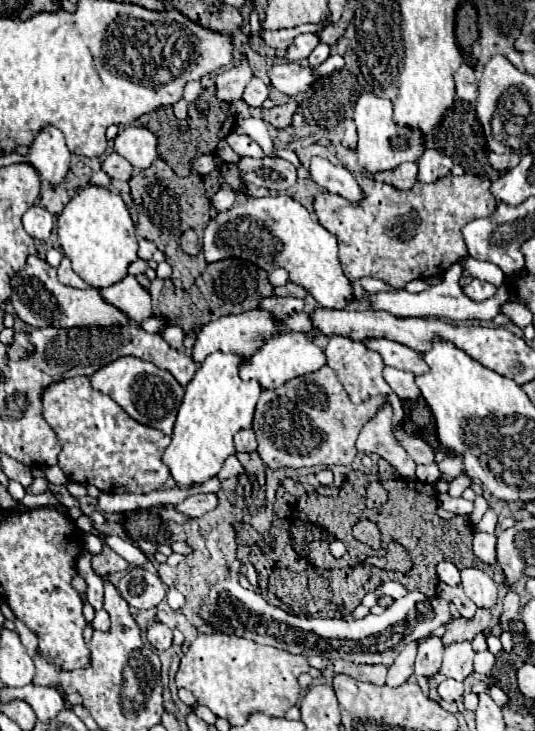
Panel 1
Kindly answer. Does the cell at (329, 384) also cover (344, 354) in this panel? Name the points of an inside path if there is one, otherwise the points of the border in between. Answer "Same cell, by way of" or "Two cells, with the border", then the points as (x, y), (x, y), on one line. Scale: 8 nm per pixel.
Two cells, with the border (327, 365), (336, 373), (352, 402), (361, 404), (372, 398), (372, 396), (388, 395), (389, 403)

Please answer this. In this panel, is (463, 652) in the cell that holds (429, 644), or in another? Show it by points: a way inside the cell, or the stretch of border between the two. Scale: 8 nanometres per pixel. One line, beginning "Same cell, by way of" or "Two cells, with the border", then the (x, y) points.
Two cells, with the border (429, 678), (439, 673), (443, 662), (445, 647)

